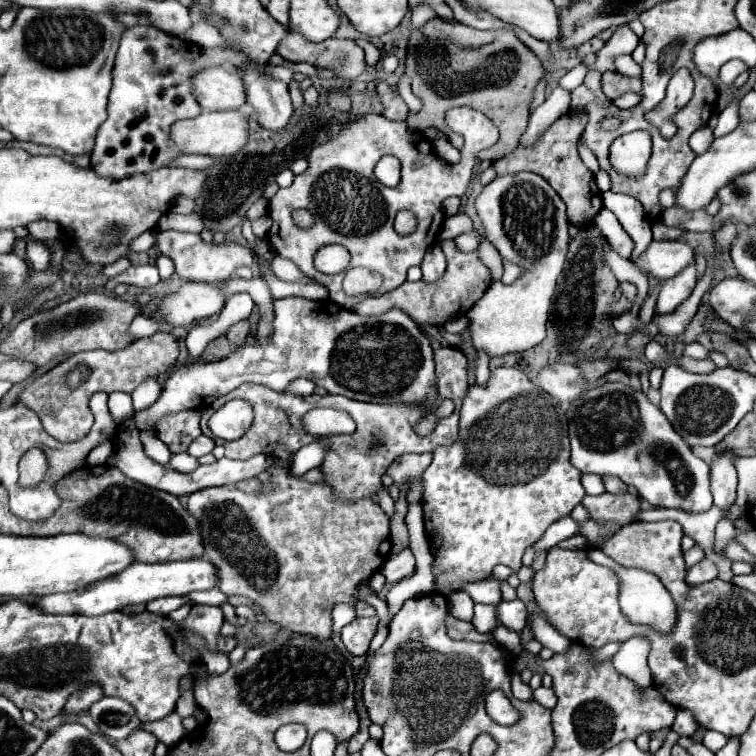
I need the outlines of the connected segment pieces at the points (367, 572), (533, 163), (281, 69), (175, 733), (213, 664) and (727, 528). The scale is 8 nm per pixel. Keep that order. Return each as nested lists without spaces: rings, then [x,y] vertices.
[[[271,465],[269,485],[271,491],[263,493],[243,493],[231,487],[207,487],[195,491],[187,503],[187,511],[199,521],[203,535],[203,557],[215,563],[219,571],[217,587],[225,595],[249,597],[253,603],[261,605],[265,617],[279,623],[287,631],[307,633],[315,637],[331,635],[331,609],[341,601],[357,601],[357,585],[369,579],[389,557],[391,535],[389,517],[371,499],[361,499],[357,503],[341,503],[331,497],[331,489],[325,483],[309,483],[289,475],[285,465]]]
[[[569,111],[567,115],[559,117],[535,143],[535,147],[531,149],[521,149],[517,147],[517,151],[513,151],[511,155],[499,159],[493,163],[497,175],[505,175],[505,173],[517,173],[521,169],[529,169],[533,173],[539,173],[541,177],[545,177],[551,187],[559,193],[559,197],[565,201],[567,205],[567,219],[571,225],[575,227],[583,227],[585,221],[593,221],[593,217],[603,209],[601,203],[601,191],[595,185],[595,177],[593,173],[583,165],[583,161],[579,159],[577,153],[577,141],[583,133],[583,117],[581,113]]]
[[[263,65],[263,71],[269,73],[271,77],[275,77],[275,79],[285,81],[285,83],[289,83],[289,81],[293,81],[297,77],[295,71],[291,67],[287,67],[287,65]]]
[[[173,711],[167,717],[153,721],[153,723],[143,723],[141,729],[153,733],[161,743],[165,743],[167,747],[175,747],[175,743],[179,743],[179,739],[183,739],[185,729],[181,725],[181,717]]]
[[[203,653],[203,661],[211,673],[221,673],[229,669],[229,659],[225,653]]]
[[[723,521],[721,525],[717,525],[717,533],[715,533],[715,551],[721,553],[721,549],[725,547],[725,543],[729,539],[735,537],[735,525],[729,521]]]

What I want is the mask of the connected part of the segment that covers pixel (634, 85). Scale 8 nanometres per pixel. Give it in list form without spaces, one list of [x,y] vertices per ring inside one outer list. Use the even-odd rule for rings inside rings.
[[[607,71],[607,73],[603,73],[602,78],[602,86],[603,89],[607,89],[609,99],[617,99],[619,95],[623,95],[627,91],[641,93],[639,77],[627,77],[627,75],[621,75],[615,71]]]

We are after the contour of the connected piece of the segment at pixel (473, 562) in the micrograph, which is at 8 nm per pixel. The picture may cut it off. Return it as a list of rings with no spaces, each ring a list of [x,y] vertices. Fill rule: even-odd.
[[[501,367],[491,371],[485,387],[471,385],[461,407],[459,439],[451,447],[437,447],[423,475],[423,519],[435,557],[435,591],[445,593],[467,581],[481,581],[499,563],[517,571],[525,549],[537,543],[553,521],[569,515],[585,497],[579,477],[581,471],[569,463],[567,417],[563,409],[555,399],[551,403],[551,395],[539,391],[521,369]],[[491,473],[511,473],[511,483],[495,483]]]

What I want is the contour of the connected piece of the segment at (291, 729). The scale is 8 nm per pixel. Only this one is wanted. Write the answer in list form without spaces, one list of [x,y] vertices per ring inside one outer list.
[[[291,723],[279,727],[279,731],[275,733],[275,743],[277,747],[301,747],[305,743],[305,737],[307,729],[299,723]]]

